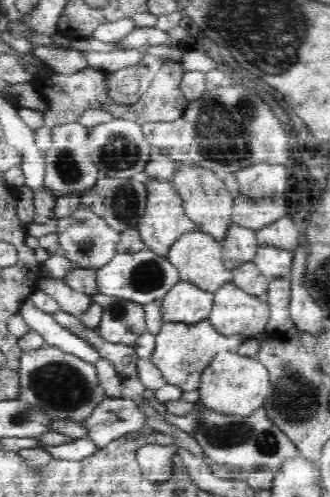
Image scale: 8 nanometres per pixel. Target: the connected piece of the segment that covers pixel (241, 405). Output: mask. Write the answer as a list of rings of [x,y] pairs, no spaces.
[[[219,352],[201,372],[200,384],[196,389],[197,404],[218,415],[246,418],[263,407],[269,382],[268,369],[255,357]]]

